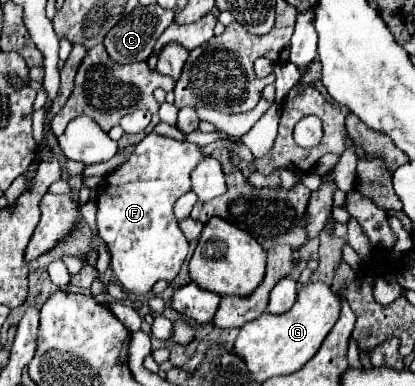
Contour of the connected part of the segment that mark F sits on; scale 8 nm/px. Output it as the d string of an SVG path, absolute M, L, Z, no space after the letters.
M149 133L133 151L133 155L115 171L105 177L105 183L97 189L97 229L101 239L107 243L113 257L113 275L119 279L121 287L135 295L145 295L159 281L173 281L187 255L187 239L181 233L173 205L175 201L191 189L191 171L205 155L201 149L189 141L175 141L157 133Z

